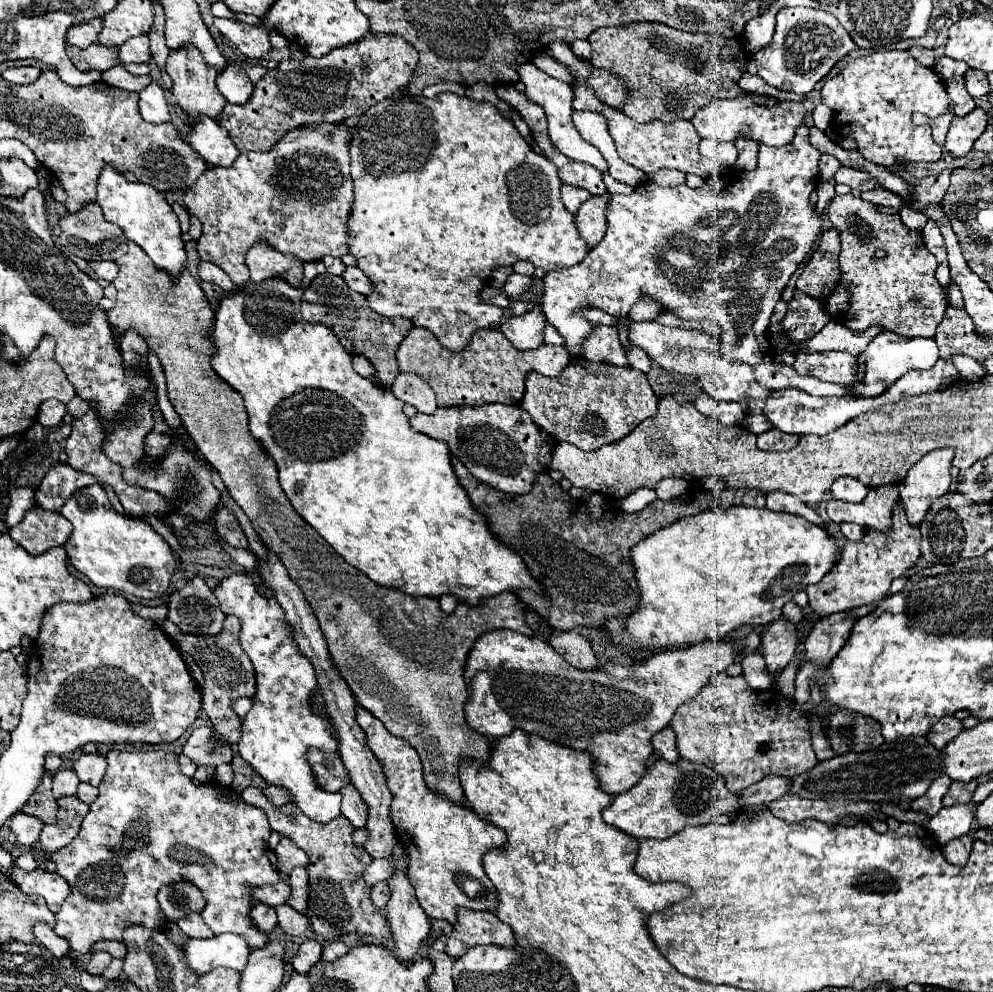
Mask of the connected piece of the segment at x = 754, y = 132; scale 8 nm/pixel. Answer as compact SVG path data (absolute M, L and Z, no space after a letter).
M741 93L741 97L735 99L713 99L709 105L699 109L691 123L701 137L711 137L717 141L737 141L743 137L769 147L783 147L791 143L795 129L805 123L805 113L807 109L799 101L779 101L769 95Z

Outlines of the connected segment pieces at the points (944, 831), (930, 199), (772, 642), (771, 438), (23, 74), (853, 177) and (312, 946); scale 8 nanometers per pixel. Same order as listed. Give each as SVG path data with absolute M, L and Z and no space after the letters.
M951 805L951 807L943 807L935 817L931 817L927 827L939 843L947 843L955 837L969 833L973 821L975 821L975 813L971 805Z
M945 169L945 171L939 173L939 175L929 175L929 177L919 179L917 183L909 183L911 199L915 201L915 203L913 203L913 209L921 211L921 209L925 209L929 203L941 205L943 195L945 195L945 191L947 191L947 187L949 187L949 177L951 177L951 169Z
M785 617L765 627L761 635L761 655L767 661L767 671L771 677L779 677L783 667L793 659L797 649L797 627L787 623Z
M771 429L757 435L757 447L761 451L789 451L797 443L799 443L799 435L789 435L779 429Z
M9 67L1 75L5 81L13 85L27 85L27 83L33 83L41 75L41 69L39 67Z
M839 167L839 171L835 173L835 181L849 185L855 193L869 191L877 185L877 179L873 175L869 175L867 171L855 169L855 167Z
M307 939L301 943L299 951L293 955L291 959L291 965L293 965L293 971L297 973L307 973L319 959L321 959L321 943L317 943L315 939Z

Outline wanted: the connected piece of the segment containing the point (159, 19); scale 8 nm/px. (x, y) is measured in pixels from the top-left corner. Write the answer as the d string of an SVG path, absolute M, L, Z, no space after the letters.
M153 3L153 7L155 7L155 21L153 21L153 27L149 31L151 53L153 53L153 61L159 67L159 71L165 71L165 61L169 55L169 47L165 45L165 35L163 35L165 15L163 15L163 7L159 3Z

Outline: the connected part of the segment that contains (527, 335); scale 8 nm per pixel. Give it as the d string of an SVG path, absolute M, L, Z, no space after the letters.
M531 309L523 315L511 317L499 327L499 331L519 351L531 351L543 345L543 329L545 329L545 315L541 309Z

